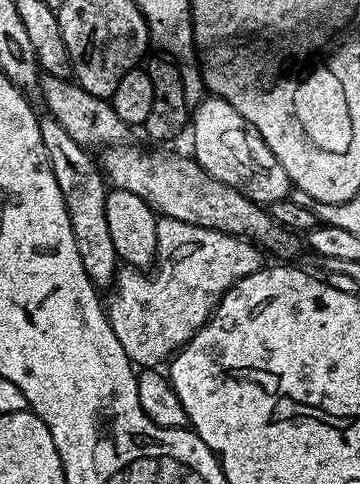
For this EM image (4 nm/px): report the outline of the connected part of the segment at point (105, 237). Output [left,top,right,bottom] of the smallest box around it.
[39,114,119,286]

